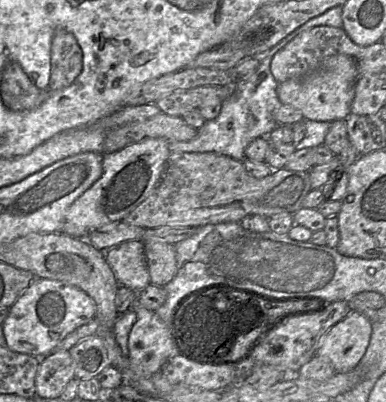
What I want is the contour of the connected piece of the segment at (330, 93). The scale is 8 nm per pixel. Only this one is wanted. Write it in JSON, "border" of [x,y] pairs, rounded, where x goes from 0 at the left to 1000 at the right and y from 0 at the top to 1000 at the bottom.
{"border":[[[891,134],[860,137],[811,182],[720,206],[718,239],[731,259],[777,274],[790,299],[821,303],[894,299],[909,281],[925,182],[925,157],[912,142]]]}

